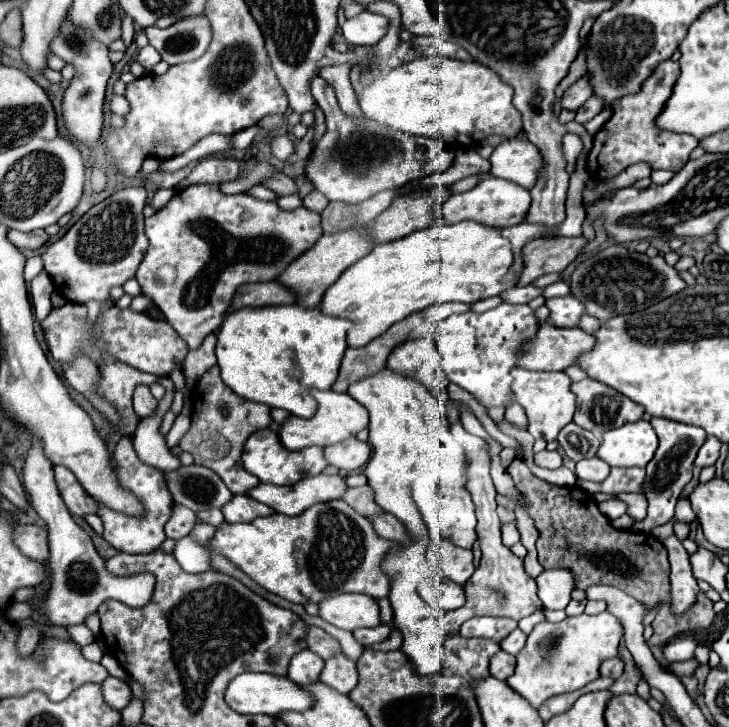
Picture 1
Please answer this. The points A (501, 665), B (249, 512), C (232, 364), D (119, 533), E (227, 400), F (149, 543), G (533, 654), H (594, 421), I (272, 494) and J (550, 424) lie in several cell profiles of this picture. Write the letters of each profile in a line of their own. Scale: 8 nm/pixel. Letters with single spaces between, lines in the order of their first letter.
A
B
C
D F
E
G
H
I
J

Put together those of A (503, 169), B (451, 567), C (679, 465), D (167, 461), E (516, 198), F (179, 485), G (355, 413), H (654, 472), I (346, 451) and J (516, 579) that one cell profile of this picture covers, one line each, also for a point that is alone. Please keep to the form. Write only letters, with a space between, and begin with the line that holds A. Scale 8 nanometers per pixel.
A
B
C H
D
E
F
G
I
J

